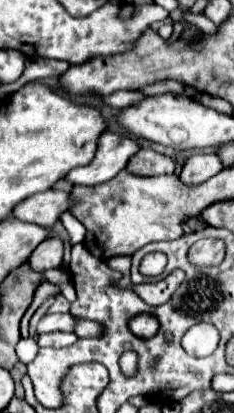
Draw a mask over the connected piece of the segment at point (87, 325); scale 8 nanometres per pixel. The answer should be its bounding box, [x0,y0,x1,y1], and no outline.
[75,320,103,338]

